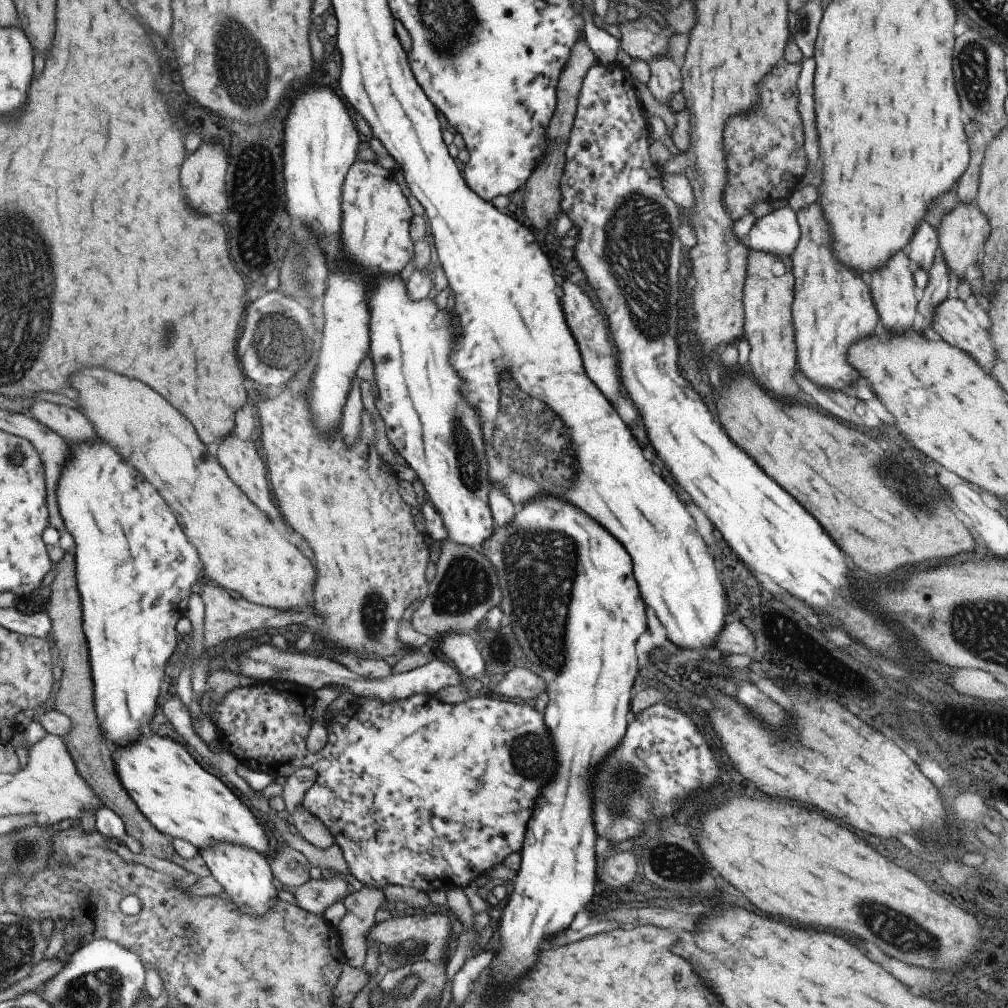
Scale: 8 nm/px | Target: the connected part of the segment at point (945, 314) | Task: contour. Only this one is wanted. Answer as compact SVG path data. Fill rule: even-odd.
M945 298L933 310L933 314L933 330L951 346L957 346L959 350L973 356L973 360L977 360L977 364L989 372L995 360L995 350L991 348L993 344L989 340L989 334L985 334L985 330L975 324L973 314L965 308L961 299Z

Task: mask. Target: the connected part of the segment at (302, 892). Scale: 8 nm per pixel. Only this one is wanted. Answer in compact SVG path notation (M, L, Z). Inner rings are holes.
M334 875L329 880L323 879L307 879L301 886L295 887L295 891L291 893L295 904L305 910L316 915L321 915L327 906L342 902L343 898L350 892L353 892L348 883L343 882L339 876Z

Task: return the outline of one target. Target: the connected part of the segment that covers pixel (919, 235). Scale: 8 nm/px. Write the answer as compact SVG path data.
M921 222L917 228L919 230L913 232L913 238L909 240L905 254L917 268L928 270L933 262L933 256L938 250L937 236L935 236L935 230L931 230L929 224L925 224L925 222Z

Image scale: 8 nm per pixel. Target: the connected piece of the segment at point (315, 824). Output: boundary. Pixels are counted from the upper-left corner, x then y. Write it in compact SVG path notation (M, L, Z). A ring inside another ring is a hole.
M302 804L293 810L291 820L293 820L292 830L299 833L309 844L316 846L319 850L327 850L333 844L333 839L329 836L327 828L315 816L311 816Z

